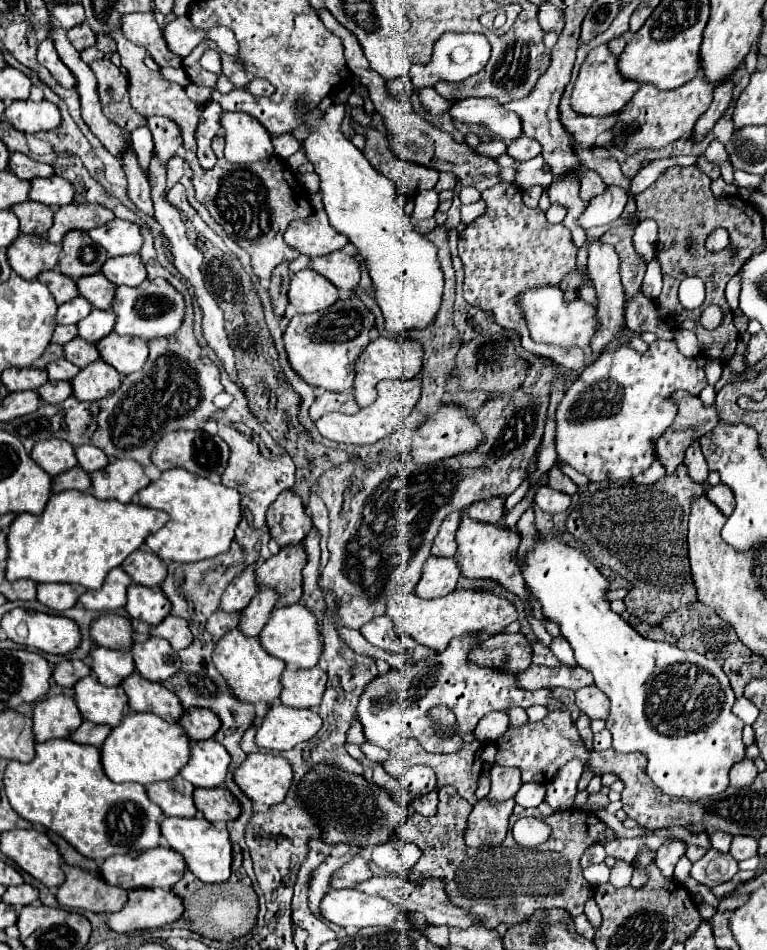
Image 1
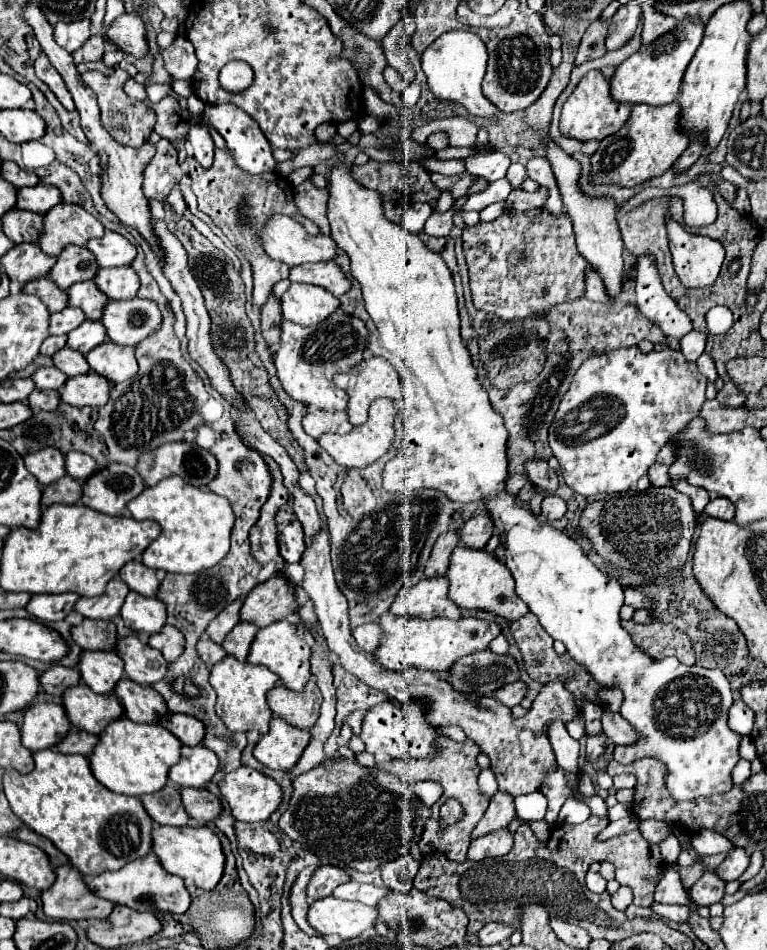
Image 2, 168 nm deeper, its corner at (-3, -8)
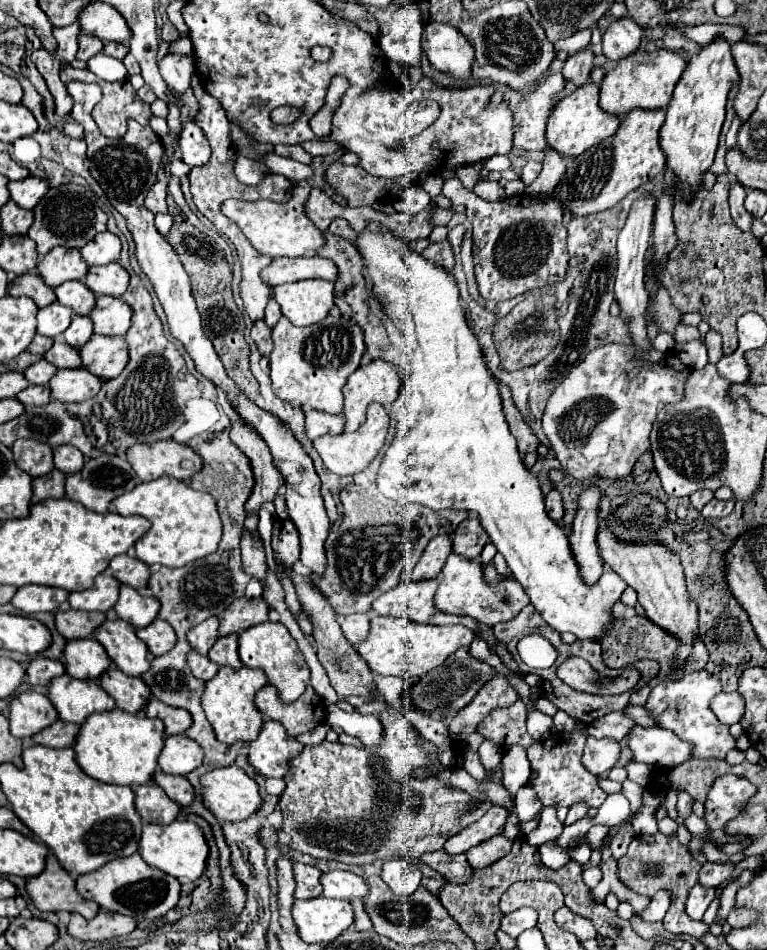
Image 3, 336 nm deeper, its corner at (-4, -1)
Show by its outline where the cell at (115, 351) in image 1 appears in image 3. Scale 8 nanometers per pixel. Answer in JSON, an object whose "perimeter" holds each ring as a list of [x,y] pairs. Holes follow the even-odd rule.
{"perimeter":[[[92,336],[80,348],[82,366],[100,380],[116,378],[128,364],[128,346],[116,336]]]}

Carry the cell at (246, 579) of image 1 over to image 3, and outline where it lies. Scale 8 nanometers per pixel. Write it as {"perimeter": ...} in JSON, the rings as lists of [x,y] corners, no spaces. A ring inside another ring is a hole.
{"perimeter":[[[212,616],[212,618],[204,620],[202,624],[190,628],[188,634],[186,634],[186,640],[188,640],[190,648],[200,652],[202,656],[208,654],[208,650],[216,642],[216,638],[218,638],[218,618],[216,616]]]}

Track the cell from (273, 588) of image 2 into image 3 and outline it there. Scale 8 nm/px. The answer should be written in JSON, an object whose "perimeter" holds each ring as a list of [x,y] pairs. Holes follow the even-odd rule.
{"perimeter":[[[236,598],[224,612],[218,614],[220,620],[220,628],[218,628],[218,636],[230,636],[230,634],[240,634],[256,624],[262,624],[268,616],[268,604],[266,600],[254,598],[254,600],[246,600],[246,598]]]}

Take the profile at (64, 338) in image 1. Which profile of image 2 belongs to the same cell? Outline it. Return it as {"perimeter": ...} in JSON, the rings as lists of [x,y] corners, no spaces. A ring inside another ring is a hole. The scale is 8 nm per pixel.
{"perimeter":[[[63,335],[63,337],[47,337],[47,339],[43,341],[41,353],[43,353],[43,355],[53,355],[53,353],[57,353],[59,349],[63,349],[65,345],[67,345],[67,335]]]}

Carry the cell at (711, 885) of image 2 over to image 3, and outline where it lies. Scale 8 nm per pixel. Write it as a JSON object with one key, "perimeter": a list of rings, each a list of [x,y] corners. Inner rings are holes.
{"perimeter":[[[696,884],[690,894],[688,894],[688,900],[686,900],[686,914],[692,918],[692,920],[702,920],[706,908],[710,906],[710,902],[714,900],[716,896],[716,890],[712,888],[702,888],[700,884]]]}

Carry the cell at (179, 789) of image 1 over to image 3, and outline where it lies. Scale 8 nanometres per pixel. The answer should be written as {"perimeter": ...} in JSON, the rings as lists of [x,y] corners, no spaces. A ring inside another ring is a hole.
{"perimeter":[[[152,782],[138,786],[134,808],[144,824],[170,824],[180,812],[180,806],[160,792],[160,788]]]}

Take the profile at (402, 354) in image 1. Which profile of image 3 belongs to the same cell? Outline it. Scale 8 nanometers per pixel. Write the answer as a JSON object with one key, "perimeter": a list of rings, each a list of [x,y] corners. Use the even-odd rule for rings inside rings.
{"perimeter":[[[374,360],[364,368],[358,368],[352,376],[348,376],[348,382],[342,388],[344,394],[344,432],[352,432],[360,428],[366,420],[366,408],[372,402],[378,402],[382,406],[392,404],[398,398],[400,390],[400,378],[396,372],[396,366]]]}

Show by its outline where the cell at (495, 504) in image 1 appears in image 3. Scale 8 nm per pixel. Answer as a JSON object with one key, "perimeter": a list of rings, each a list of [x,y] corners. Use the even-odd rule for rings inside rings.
{"perimeter":[[[468,518],[464,520],[452,538],[452,552],[458,556],[464,556],[468,560],[476,560],[482,552],[482,548],[488,542],[488,534],[480,526],[478,518]]]}

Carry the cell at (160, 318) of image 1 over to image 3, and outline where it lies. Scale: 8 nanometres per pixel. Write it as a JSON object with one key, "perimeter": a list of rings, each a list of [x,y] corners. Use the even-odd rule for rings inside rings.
{"perimeter":[[[98,296],[90,312],[94,334],[102,336],[124,336],[130,328],[132,310],[126,302],[112,296]]]}

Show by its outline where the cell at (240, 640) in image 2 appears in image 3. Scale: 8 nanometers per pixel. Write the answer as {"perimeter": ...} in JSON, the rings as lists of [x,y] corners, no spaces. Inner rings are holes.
{"perimeter":[[[238,634],[218,638],[208,652],[208,660],[212,660],[216,666],[230,666],[234,670],[242,668],[242,662],[238,658]]]}

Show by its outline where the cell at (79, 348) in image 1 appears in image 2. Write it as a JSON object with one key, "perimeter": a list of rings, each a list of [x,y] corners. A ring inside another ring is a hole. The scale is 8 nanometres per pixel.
{"perimeter":[[[63,347],[63,351],[57,351],[53,355],[53,361],[55,361],[55,367],[61,369],[67,377],[75,377],[75,375],[83,375],[91,371],[85,355],[71,347]]]}

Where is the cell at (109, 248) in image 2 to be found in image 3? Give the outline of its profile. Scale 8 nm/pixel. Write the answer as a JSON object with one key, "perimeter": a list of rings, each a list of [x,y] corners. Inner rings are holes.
{"perimeter":[[[106,230],[102,234],[96,234],[94,240],[90,240],[84,248],[80,248],[80,254],[88,262],[88,266],[92,266],[92,264],[102,266],[102,264],[118,262],[120,250],[122,250],[122,244],[120,244],[118,236]]]}

